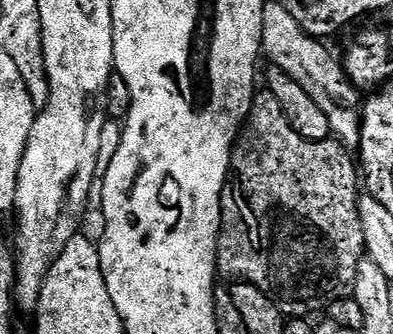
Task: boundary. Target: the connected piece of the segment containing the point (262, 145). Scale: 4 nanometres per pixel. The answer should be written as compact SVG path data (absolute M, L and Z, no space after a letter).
M261 88L254 93L249 115L233 144L229 173L227 188L221 194L218 271L237 282L250 282L289 318L305 318L312 310L324 311L331 300L350 297L357 269L366 257L357 215L359 170L354 155L336 140L312 142L299 136L283 116L279 100Z

